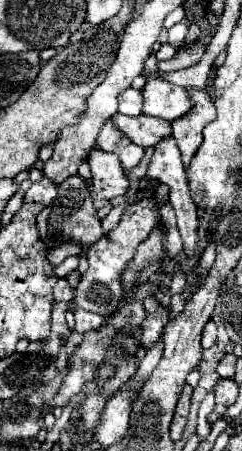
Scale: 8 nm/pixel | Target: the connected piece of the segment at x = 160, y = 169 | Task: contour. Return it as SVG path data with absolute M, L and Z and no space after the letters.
M169 137L167 141L159 143L155 147L155 153L151 157L151 163L149 163L149 173L147 173L151 179L163 183L169 187L169 201L177 213L177 227L179 227L179 233L183 237L183 245L185 245L185 253L187 257L191 255L201 255L201 251L197 249L197 243L199 243L199 237L197 237L197 229L199 229L199 221L197 221L197 205L193 201L193 193L191 193L191 187L189 187L189 179L187 179L187 173L183 169L183 163L181 163L181 157L179 157L179 147L175 145L173 137Z

